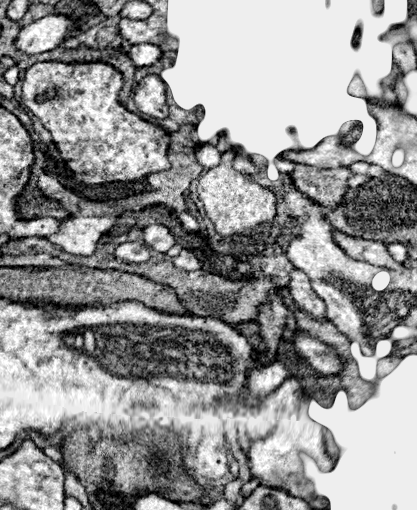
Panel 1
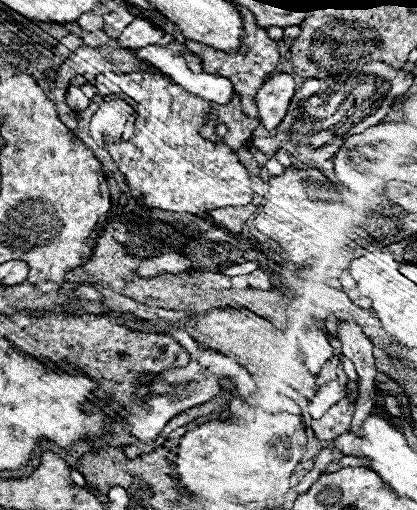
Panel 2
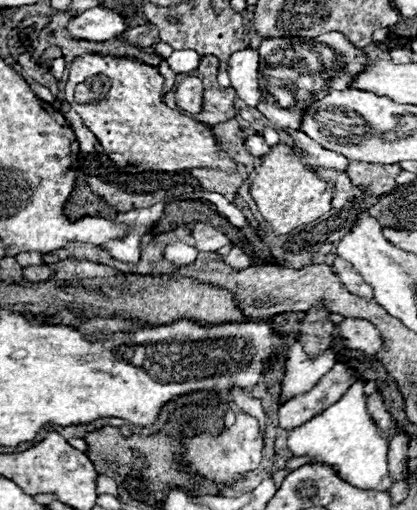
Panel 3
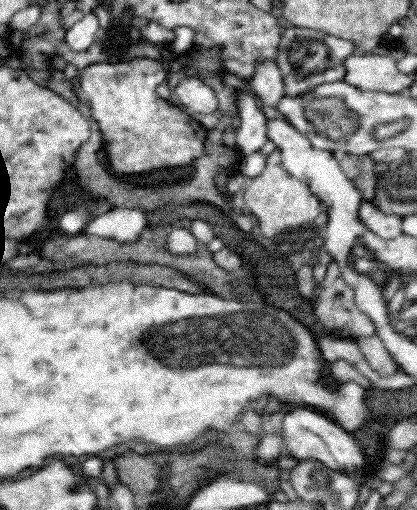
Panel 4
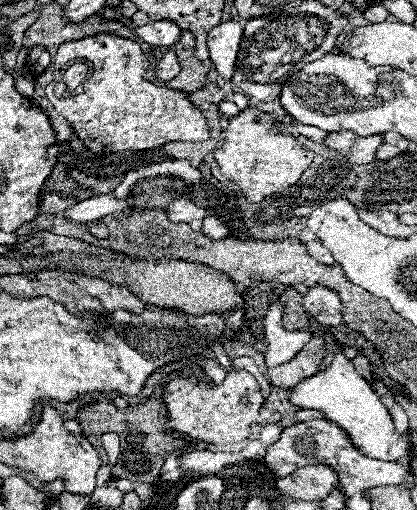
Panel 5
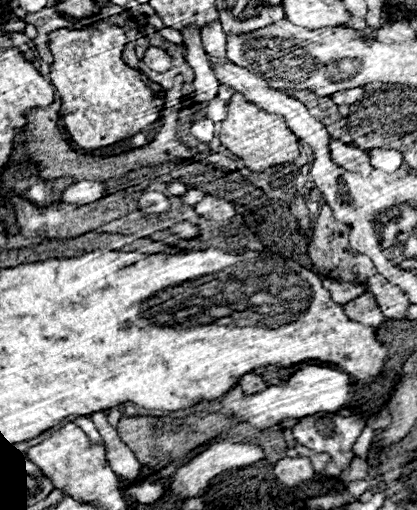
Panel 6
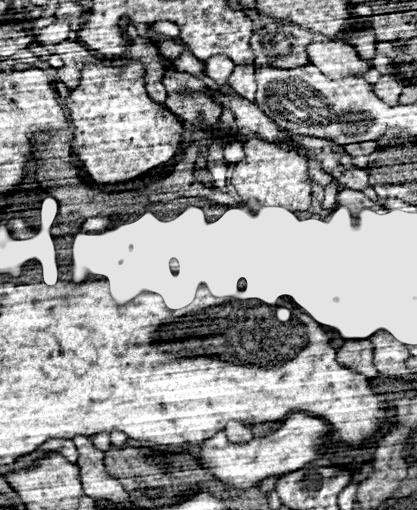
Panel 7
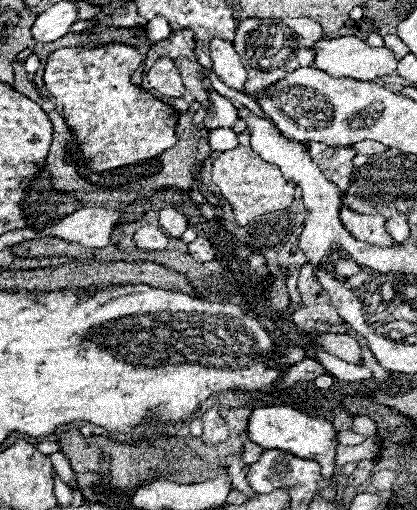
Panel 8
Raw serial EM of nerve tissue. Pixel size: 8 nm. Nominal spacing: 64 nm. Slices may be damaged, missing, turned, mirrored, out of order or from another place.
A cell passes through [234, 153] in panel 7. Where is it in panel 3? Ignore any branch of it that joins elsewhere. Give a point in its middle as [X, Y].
[257, 146]

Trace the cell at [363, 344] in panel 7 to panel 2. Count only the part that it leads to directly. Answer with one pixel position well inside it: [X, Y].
[341, 417]

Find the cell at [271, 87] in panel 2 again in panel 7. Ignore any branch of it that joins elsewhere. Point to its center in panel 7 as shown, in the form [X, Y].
[242, 82]

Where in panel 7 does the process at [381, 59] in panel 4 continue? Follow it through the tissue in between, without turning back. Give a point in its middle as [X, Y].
[335, 58]

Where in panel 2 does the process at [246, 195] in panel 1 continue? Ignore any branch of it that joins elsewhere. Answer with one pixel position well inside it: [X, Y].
[304, 218]

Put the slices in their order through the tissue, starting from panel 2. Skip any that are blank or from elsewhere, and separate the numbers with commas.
2, 5, 3, 1, 8, 4, 6, 7

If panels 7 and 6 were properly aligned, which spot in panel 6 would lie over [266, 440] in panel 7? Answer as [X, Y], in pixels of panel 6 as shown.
[281, 391]

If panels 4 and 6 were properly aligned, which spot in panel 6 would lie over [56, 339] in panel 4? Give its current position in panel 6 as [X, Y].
[57, 310]

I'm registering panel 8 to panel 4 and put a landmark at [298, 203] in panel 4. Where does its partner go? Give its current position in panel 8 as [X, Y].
[273, 189]

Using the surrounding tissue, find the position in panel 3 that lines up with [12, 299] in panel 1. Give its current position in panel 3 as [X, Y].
[58, 314]

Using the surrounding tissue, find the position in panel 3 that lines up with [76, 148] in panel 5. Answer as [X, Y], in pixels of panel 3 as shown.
[104, 159]

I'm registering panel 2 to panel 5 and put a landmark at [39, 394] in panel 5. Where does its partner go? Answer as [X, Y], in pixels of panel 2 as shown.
[46, 448]

